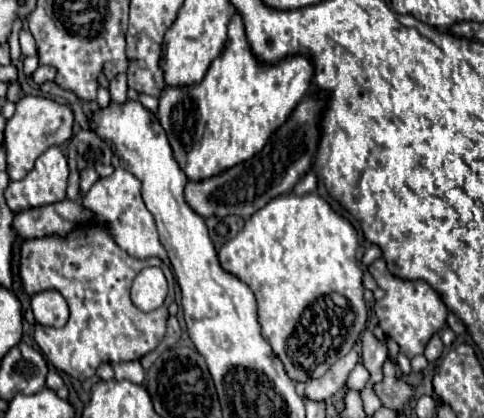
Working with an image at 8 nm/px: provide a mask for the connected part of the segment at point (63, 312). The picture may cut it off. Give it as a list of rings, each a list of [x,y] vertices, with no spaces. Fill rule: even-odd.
[[[41,291],[33,295],[31,309],[39,325],[63,327],[69,319],[69,307],[59,291]]]

